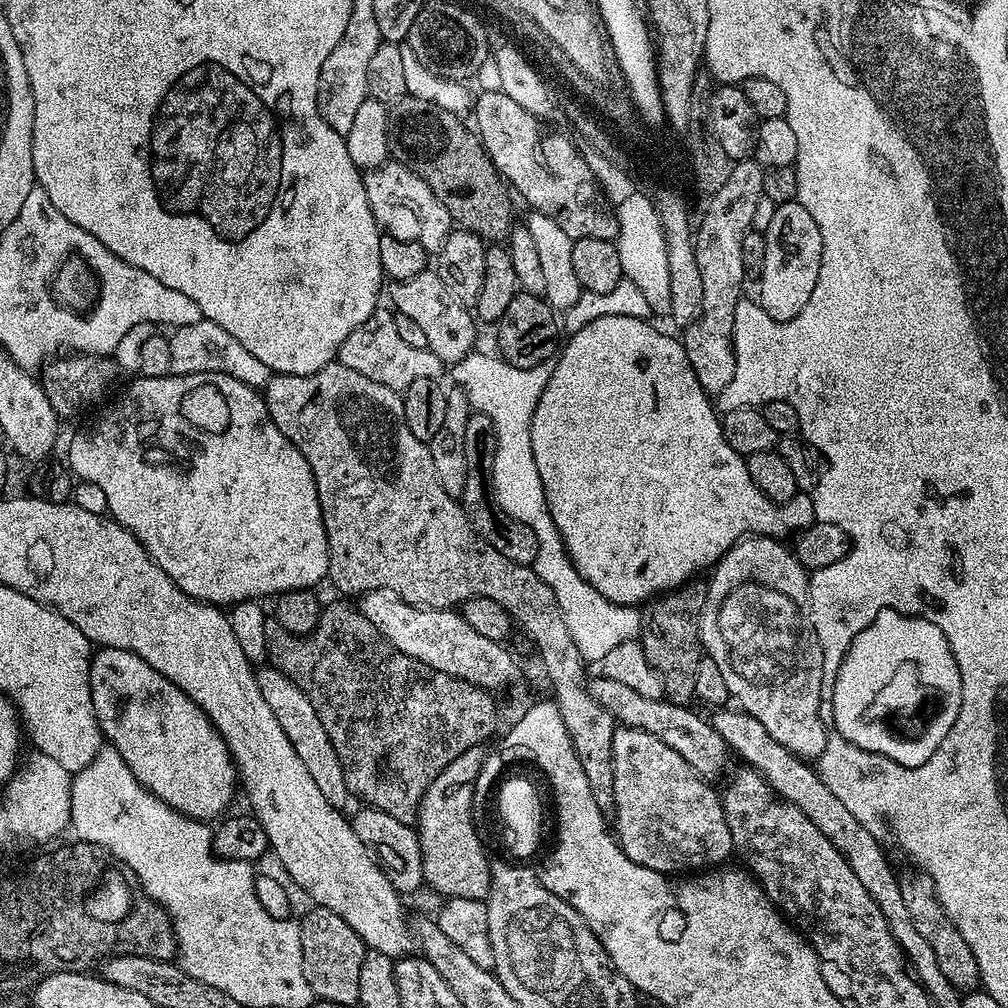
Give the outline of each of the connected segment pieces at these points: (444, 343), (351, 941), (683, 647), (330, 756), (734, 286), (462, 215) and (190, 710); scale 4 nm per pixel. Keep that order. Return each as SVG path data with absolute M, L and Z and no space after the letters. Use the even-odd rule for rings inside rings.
M426 270L422 274L414 274L414 278L395 281L392 287L391 307L396 312L406 314L418 327L426 333L428 349L445 365L455 366L464 360L469 352L477 347L476 324L469 305L463 304L450 290L446 290L446 282L434 270ZM469 312L469 313L468 313ZM473 320L473 321L472 321ZM476 323L476 324L475 324Z
M319 906L309 907L304 920L299 921L302 938L302 970L306 974L306 982L310 982L310 990L316 1000L326 1002L342 1002L346 1006L359 1005L358 973L362 970L362 958L366 951L363 940L334 914L334 910L326 910Z
M689 582L672 592L651 601L642 627L638 643L644 647L646 658L662 678L664 699L672 704L691 705L696 700L694 681L698 675L698 662L702 655L700 642L700 611L706 606L707 583Z
M257 667L255 673L258 690L262 690L262 698L266 698L270 710L274 710L274 718L278 718L278 726L286 730L286 738L290 738L290 746L294 746L298 758L302 758L306 770L318 785L318 790L322 790L330 806L334 806L339 812L345 814L357 812L362 807L361 801L357 800L346 782L342 762L338 762L338 750L335 749L334 742L330 742L330 734L326 734L326 726L322 726L322 721L314 710L314 702L310 702L310 698L306 698L306 694L302 694L302 690L298 690L298 686L294 686L294 682L290 682L290 678L286 678L277 668Z
M749 158L747 160L737 160L732 165L730 170L730 178L726 178L726 183L722 186L722 190L711 193L710 199L712 200L708 204L708 209L704 212L704 217L701 218L700 224L698 220L698 227L694 232L694 243L696 245L696 257L698 258L698 274L702 274L702 314L699 320L687 329L683 333L682 343L686 354L690 358L690 366L694 366L694 378L698 378L698 386L702 386L702 390L709 398L715 398L722 394L722 390L726 390L726 386L730 386L730 378L734 378L734 362L736 361L736 355L734 354L734 342L732 341L732 335L734 334L734 310L738 306L738 302L742 299L742 293L740 292L744 288L744 278L746 278L746 271L742 258L742 240L745 233L753 231L752 223L754 222L754 210L757 209L757 205L760 199L765 197L764 194L764 174L766 168L759 159Z
M407 95L403 100L396 101L390 108L390 115L388 118L388 146L391 155L395 157L399 163L405 164L411 172L418 174L418 178L422 178L426 182L426 186L430 186L430 190L434 190L438 202L442 202L442 206L446 206L446 210L452 214L453 221L455 221L463 231L473 232L485 242L507 241L508 235L512 232L514 227L514 221L512 221L513 197L510 195L509 185L506 183L504 177L500 175L500 171L494 166L494 162L488 157L488 152L484 149L484 144L480 140L479 135L477 135L469 125L468 129L463 122L464 120L461 119L459 115L451 113L450 110L444 110L442 107L435 105L434 102L420 100L418 97Z
M101 647L91 655L89 684L103 739L122 754L122 762L130 766L134 778L138 778L146 791L153 792L162 802L192 820L212 822L229 811L228 803L238 792L238 773L232 755L210 718L182 690L178 690L174 682L158 674L154 666L142 662L142 658L130 650Z

